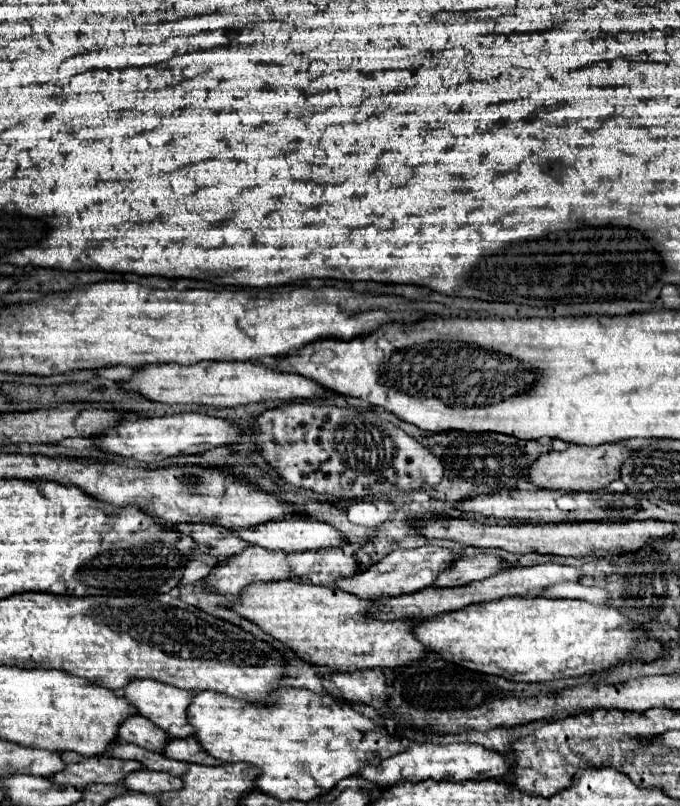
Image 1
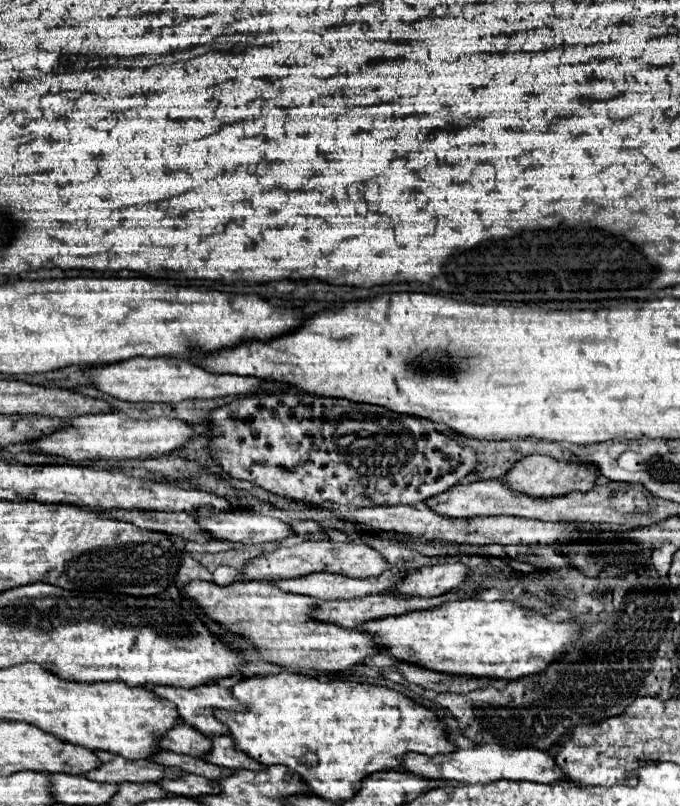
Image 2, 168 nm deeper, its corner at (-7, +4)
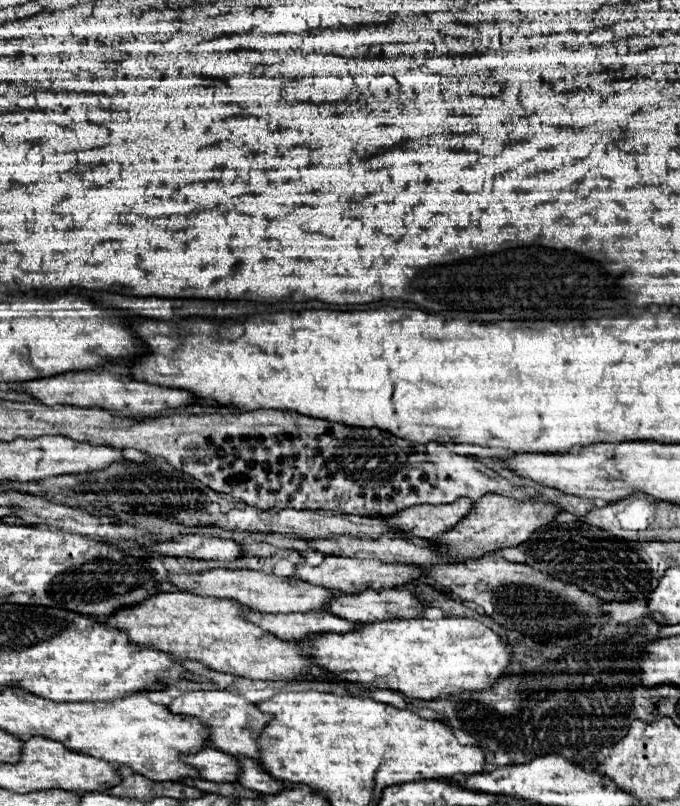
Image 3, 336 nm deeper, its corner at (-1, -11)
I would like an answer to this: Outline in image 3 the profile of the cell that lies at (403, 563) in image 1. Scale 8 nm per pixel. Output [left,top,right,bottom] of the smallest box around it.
[166,568,334,614]

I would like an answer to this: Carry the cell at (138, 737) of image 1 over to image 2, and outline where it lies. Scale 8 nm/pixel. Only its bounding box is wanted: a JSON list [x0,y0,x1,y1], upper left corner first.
[160,723,212,757]

